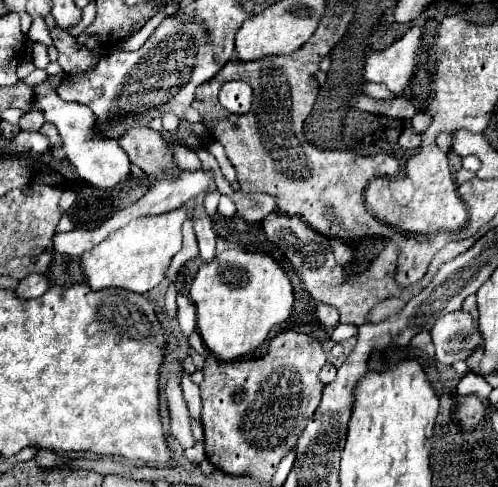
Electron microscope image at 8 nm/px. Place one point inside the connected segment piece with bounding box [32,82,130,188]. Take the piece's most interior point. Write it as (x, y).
(100, 161)

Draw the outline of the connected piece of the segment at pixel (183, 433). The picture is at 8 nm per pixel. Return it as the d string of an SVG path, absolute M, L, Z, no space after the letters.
M174 364L168 370L166 398L168 398L168 412L170 412L170 436L178 440L182 448L194 446L194 438L190 432L190 414L180 386L180 364Z

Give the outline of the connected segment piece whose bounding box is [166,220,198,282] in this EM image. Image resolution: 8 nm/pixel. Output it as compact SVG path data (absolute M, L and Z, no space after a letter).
M186 220L186 222L184 222L184 246L182 246L182 250L172 258L172 262L170 262L168 270L166 270L166 278L168 278L170 282L176 280L180 268L182 268L188 260L194 260L194 258L198 256L198 242L196 242L196 236L194 236L194 228L192 228L192 226L194 226L192 220Z

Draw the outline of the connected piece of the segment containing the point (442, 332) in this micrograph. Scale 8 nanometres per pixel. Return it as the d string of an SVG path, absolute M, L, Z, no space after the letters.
M466 310L442 314L430 330L440 364L454 364L472 356L482 346L482 334L474 326L474 318Z

